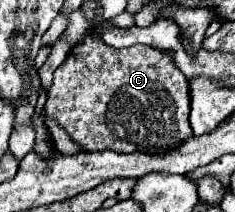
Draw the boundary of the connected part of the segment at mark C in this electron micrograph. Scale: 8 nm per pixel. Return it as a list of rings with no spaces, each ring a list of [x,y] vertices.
[[[87,37],[83,43],[75,45],[71,49],[69,57],[55,69],[53,85],[49,89],[47,103],[45,103],[45,111],[47,111],[49,117],[57,119],[65,127],[65,131],[73,137],[73,141],[85,147],[85,151],[111,149],[111,151],[117,151],[117,153],[135,153],[135,151],[141,151],[141,153],[165,153],[165,151],[175,149],[181,141],[185,141],[187,137],[193,135],[191,125],[189,125],[189,83],[187,83],[187,77],[175,67],[175,63],[171,61],[171,57],[167,53],[163,53],[159,49],[151,49],[147,45],[133,45],[133,47],[125,47],[125,49],[115,49],[115,47],[109,47],[103,41],[95,39],[95,37]]]

